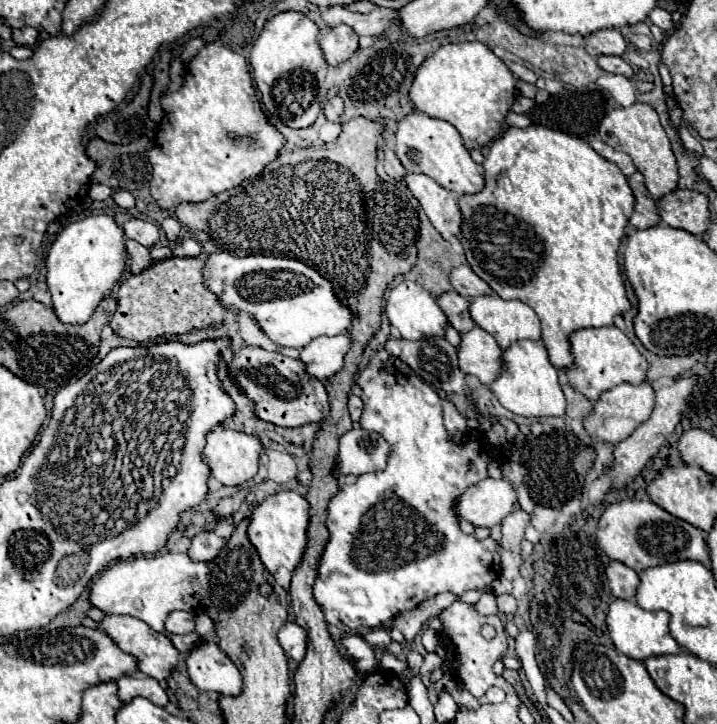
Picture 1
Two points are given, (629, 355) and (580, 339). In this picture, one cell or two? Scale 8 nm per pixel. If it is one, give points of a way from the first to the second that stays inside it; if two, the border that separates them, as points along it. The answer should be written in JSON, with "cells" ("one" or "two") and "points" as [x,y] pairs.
{"cells":"one","points":[[589,348]]}

